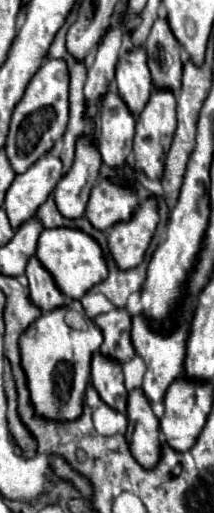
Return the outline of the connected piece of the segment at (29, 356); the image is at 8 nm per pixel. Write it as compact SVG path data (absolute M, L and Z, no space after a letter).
M70 301L50 313L42 313L20 337L22 367L26 371L34 409L42 417L60 421L76 419L82 413L84 389L90 381L90 359L102 345L102 331L90 317L84 315L86 329L76 329L66 321L66 313L72 309L84 315L82 303Z

